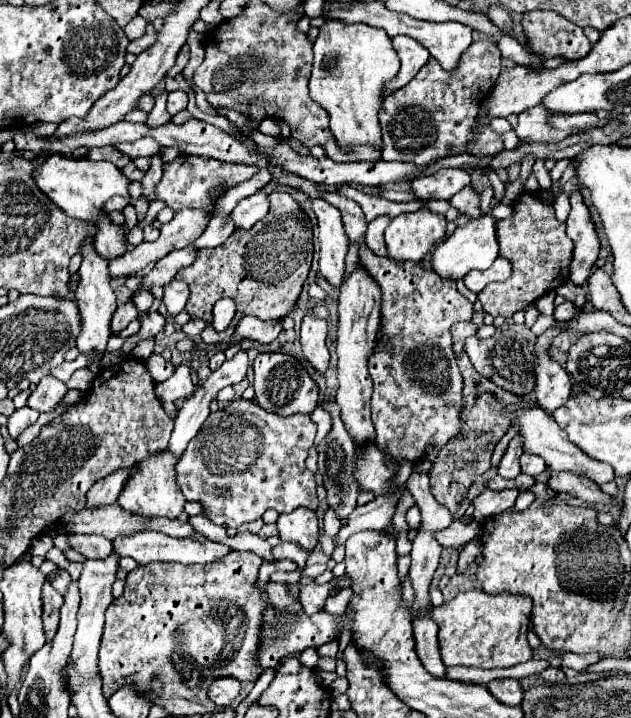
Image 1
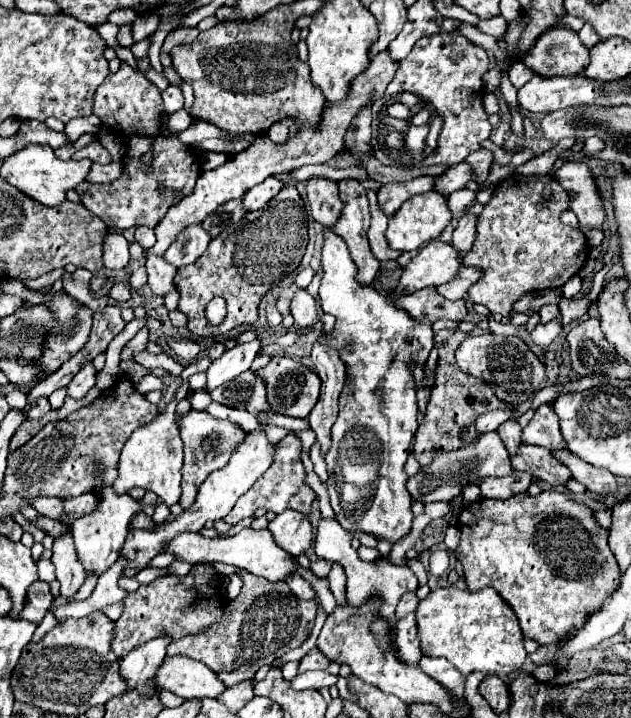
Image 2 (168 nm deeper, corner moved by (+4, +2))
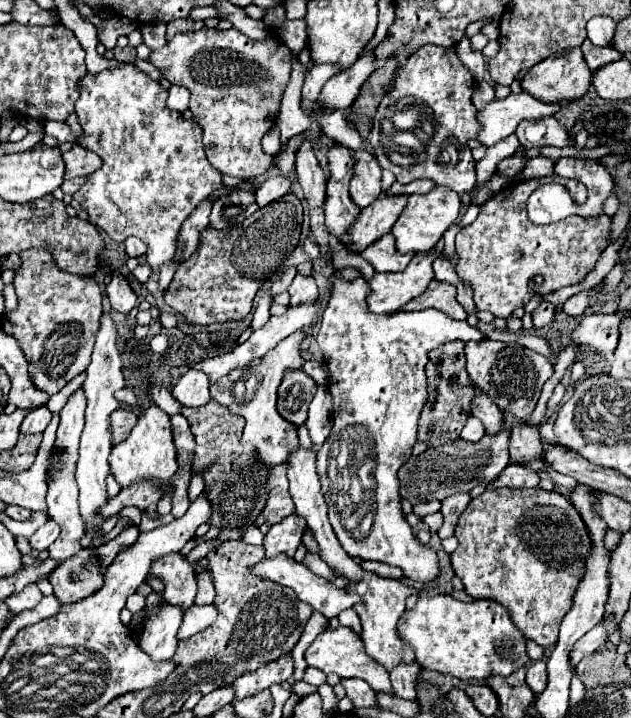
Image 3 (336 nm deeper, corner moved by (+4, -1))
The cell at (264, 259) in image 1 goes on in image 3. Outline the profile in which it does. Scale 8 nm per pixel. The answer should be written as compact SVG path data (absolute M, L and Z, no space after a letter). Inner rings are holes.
M289 192L251 214L237 234L207 228L199 252L195 252L191 260L179 264L169 292L165 294L165 304L183 314L193 326L243 320L253 308L257 290L279 272L287 256L297 248L301 224L301 200Z

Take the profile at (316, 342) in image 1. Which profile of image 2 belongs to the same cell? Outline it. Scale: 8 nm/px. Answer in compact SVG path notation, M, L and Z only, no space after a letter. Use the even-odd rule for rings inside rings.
M297 289L291 301L291 315L295 319L295 327L307 329L317 321L315 299L309 295L307 289Z

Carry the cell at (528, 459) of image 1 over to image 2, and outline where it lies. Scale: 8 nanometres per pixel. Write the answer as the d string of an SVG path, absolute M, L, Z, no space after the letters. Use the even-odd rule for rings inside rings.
M509 419L509 421L501 423L501 425L497 427L497 433L499 433L499 437L503 439L503 443L505 443L505 447L507 447L509 453L513 453L515 447L519 449L519 445L521 445L521 425L519 425L517 421Z

